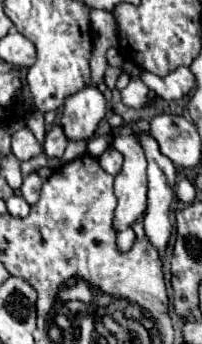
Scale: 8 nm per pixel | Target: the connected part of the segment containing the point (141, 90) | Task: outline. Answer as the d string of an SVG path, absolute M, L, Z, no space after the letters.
M131 79L129 85L121 91L121 101L127 107L145 107L149 87L141 79Z

